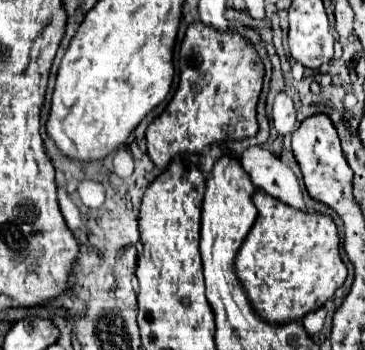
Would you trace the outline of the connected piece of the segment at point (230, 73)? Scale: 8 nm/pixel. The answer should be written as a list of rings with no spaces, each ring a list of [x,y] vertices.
[[[200,21],[188,25],[180,45],[180,83],[166,113],[146,129],[148,157],[158,169],[166,169],[176,155],[198,155],[208,145],[242,141],[258,133],[256,103],[262,91],[264,65],[254,47],[238,33],[218,33]]]

